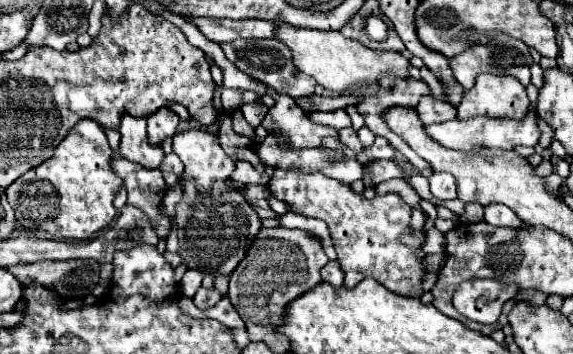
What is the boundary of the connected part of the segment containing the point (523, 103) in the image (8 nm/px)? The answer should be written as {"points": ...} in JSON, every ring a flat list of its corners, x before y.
{"points":[[480,75,476,85,464,93,460,105,456,107,458,119,472,117,508,117,522,119,528,113,530,99,526,97,524,85,514,77,500,75]]}

